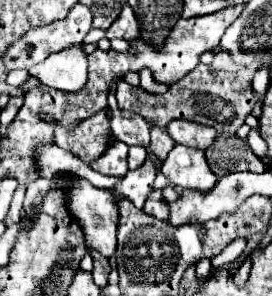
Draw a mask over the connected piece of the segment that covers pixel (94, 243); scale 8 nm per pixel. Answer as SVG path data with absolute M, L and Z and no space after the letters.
M58 172L54 176L54 182L58 182L62 186L62 196L64 196L66 208L68 208L70 216L80 224L80 228L84 232L86 248L110 258L116 250L116 224L118 224L118 206L116 206L114 194L110 190L92 186L86 178L66 174L66 172Z

